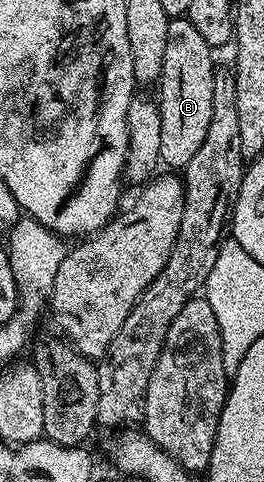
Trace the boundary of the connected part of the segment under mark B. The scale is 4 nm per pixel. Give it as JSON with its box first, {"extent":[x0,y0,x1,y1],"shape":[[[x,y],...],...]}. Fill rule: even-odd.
{"extent":[159,18,215,170],"shape":[[[188,18],[170,19],[167,26],[167,54],[159,81],[159,154],[161,164],[169,167],[166,169],[184,170],[187,162],[195,158],[199,146],[203,146],[203,138],[211,122],[211,90],[215,71],[213,56],[214,49],[203,42],[199,30],[191,26]]]}

